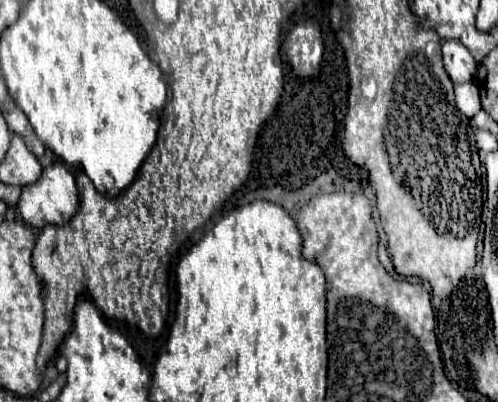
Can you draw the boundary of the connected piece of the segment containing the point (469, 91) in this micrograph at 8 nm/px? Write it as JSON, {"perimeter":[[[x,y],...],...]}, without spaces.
{"perimeter":[[[474,81],[456,85],[456,107],[468,119],[472,119],[480,111],[480,95],[478,95],[478,85]]]}

